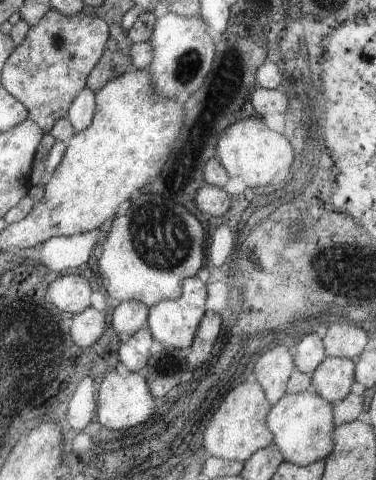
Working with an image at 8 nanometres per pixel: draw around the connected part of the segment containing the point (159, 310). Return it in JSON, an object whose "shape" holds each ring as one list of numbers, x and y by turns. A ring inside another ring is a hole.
{"shape":[[197,275,185,281,183,285,183,297,181,299,165,299,159,305,151,307,151,315,149,315,149,329,155,337,155,341,159,341,165,349,191,349,197,337,197,329,207,313,207,305,205,305,205,281]]}

